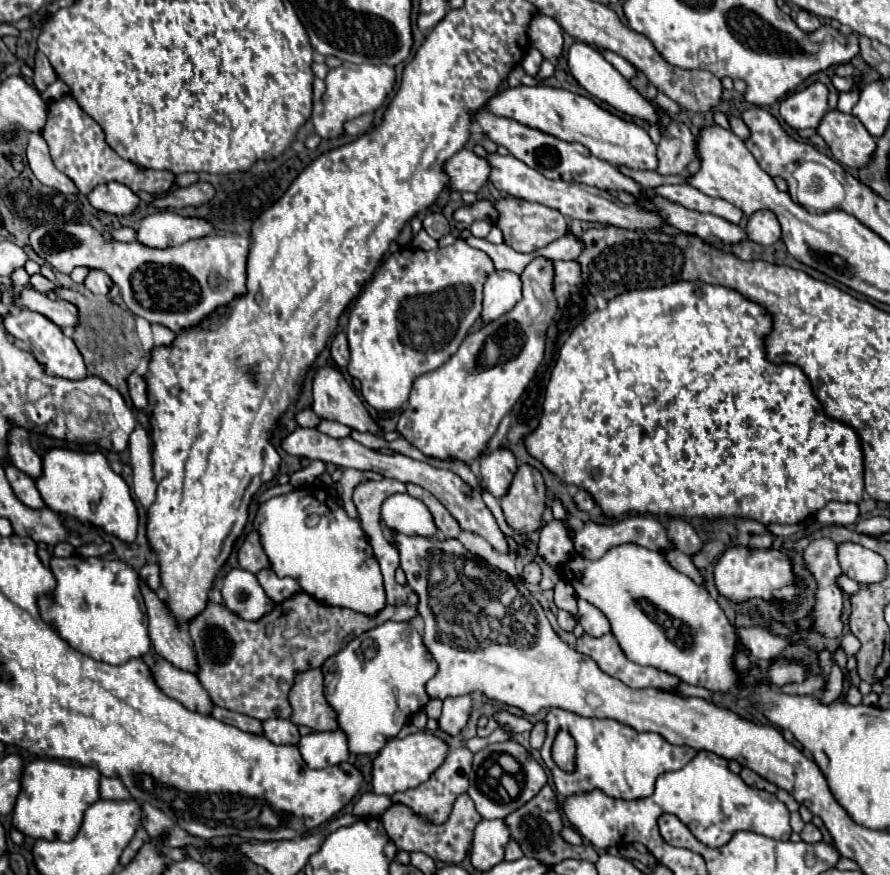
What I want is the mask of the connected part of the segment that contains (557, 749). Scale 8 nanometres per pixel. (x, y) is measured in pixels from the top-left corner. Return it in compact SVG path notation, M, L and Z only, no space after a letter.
M566 731L558 733L554 747L552 747L552 757L560 769L564 771L574 769L574 739L570 737L570 733Z

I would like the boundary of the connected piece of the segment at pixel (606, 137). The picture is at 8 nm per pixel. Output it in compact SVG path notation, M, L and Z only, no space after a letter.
M546 85L508 87L492 95L492 99L488 99L484 109L488 109L498 117L508 117L526 127L544 131L556 139L582 143L584 147L590 149L594 157L608 161L612 165L626 165L630 169L650 169L650 171L654 171L658 165L656 145L650 141L648 133L642 127L626 119L620 119L610 111L600 109L588 97L580 97L564 89L554 89Z

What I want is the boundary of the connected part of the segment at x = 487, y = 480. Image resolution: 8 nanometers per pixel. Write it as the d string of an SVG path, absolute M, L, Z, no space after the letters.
M496 449L490 455L480 457L480 475L490 495L502 499L508 493L512 475L516 473L516 457L508 449Z

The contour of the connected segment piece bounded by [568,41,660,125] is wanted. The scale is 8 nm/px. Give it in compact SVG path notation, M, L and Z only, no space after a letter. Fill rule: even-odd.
M576 41L570 45L568 49L568 69L570 73L574 75L574 79L596 99L608 103L612 109L628 115L628 117L634 117L634 119L640 119L640 121L646 121L650 125L660 125L660 115L656 113L656 109L648 103L648 99L644 99L632 85L628 79L624 79L592 45L588 43L582 43L582 41Z

